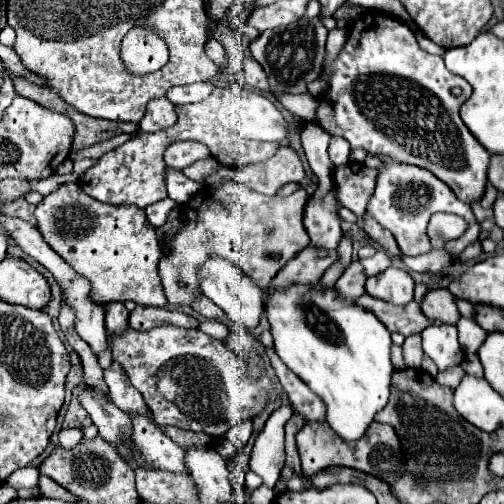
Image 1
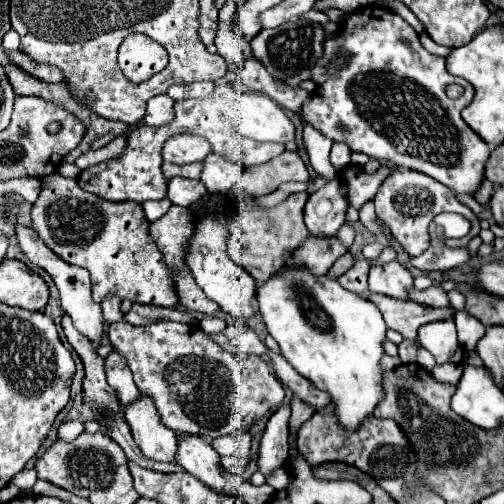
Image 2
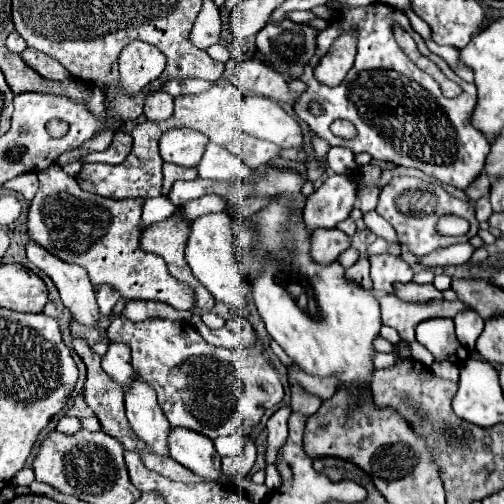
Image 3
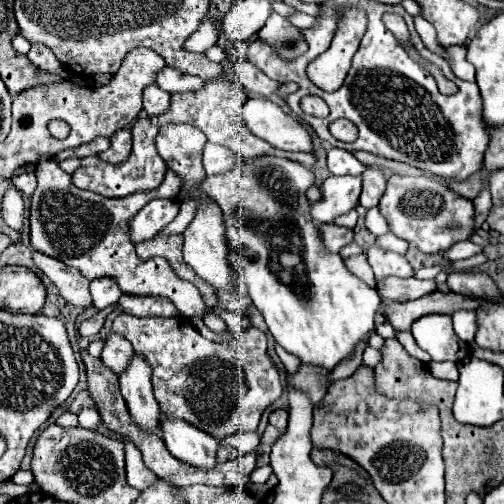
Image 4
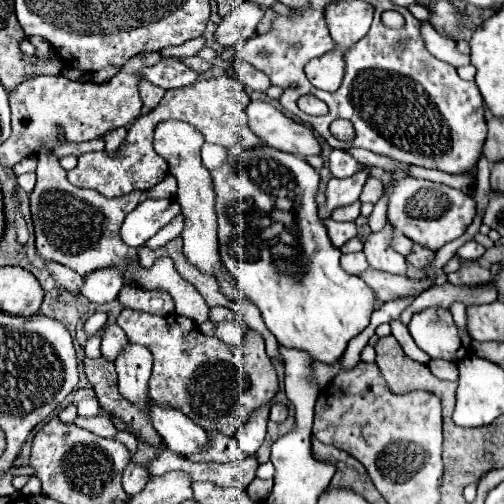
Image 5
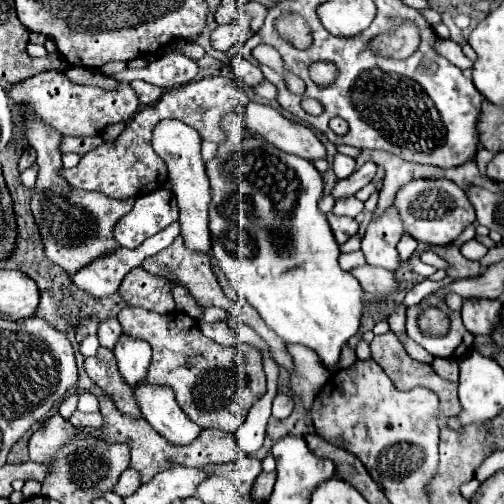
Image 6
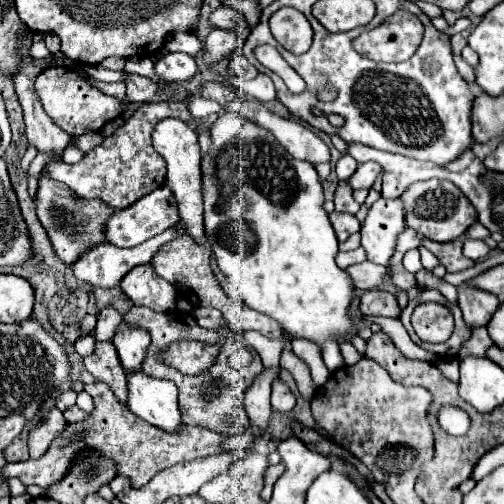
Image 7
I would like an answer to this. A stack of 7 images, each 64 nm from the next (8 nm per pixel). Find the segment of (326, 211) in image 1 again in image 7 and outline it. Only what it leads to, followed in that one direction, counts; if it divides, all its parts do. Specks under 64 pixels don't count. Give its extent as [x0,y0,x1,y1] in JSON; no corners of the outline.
[346,162,380,190]

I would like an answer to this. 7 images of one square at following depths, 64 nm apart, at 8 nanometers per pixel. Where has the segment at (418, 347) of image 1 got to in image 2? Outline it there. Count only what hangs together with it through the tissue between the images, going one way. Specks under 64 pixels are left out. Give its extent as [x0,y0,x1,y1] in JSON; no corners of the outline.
[398,340,418,364]

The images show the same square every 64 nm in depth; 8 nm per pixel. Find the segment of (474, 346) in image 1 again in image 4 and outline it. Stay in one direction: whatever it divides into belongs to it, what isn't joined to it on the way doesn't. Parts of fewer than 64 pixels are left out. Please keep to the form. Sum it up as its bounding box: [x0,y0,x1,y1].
[452,310,476,344]

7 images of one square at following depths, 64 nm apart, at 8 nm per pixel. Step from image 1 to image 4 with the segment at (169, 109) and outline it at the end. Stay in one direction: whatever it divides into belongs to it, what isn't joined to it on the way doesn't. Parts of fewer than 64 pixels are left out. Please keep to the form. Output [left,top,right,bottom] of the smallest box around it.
[142,84,170,116]

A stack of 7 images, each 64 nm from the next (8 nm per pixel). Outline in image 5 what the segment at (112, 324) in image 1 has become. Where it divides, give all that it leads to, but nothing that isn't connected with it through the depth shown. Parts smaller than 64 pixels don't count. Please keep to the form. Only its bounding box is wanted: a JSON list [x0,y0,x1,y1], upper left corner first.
[84,268,120,304]

